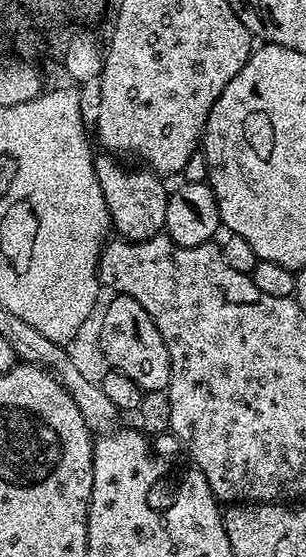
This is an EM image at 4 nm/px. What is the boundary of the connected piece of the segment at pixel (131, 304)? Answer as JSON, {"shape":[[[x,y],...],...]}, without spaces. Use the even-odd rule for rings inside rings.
{"shape":[[[116,295],[113,303],[99,316],[102,325],[100,340],[104,356],[108,358],[108,367],[120,371],[134,381],[143,392],[164,391],[170,381],[170,353],[166,349],[166,341],[162,341],[162,333],[154,325],[150,313],[125,295]]]}

